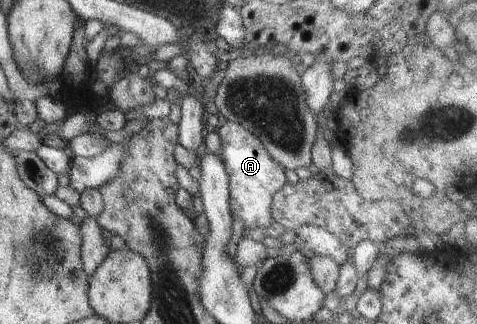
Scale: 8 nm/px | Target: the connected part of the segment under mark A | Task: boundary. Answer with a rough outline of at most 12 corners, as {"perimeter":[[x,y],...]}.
{"perimeter":[[241,124],[218,126],[231,215],[273,222],[286,169]]}

